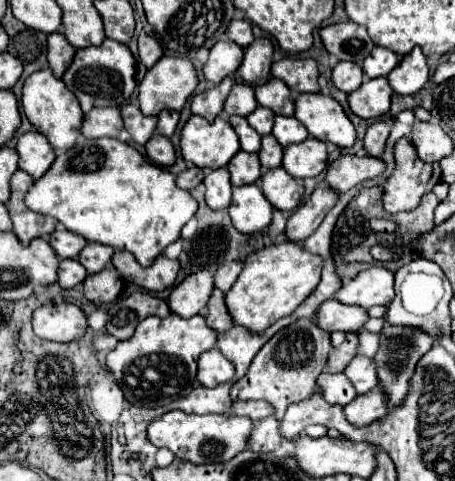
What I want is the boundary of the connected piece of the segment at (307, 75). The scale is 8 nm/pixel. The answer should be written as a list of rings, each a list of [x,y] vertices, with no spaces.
[[[284,57],[272,65],[272,75],[282,79],[290,89],[298,93],[318,93],[318,63],[314,59],[302,57]]]

